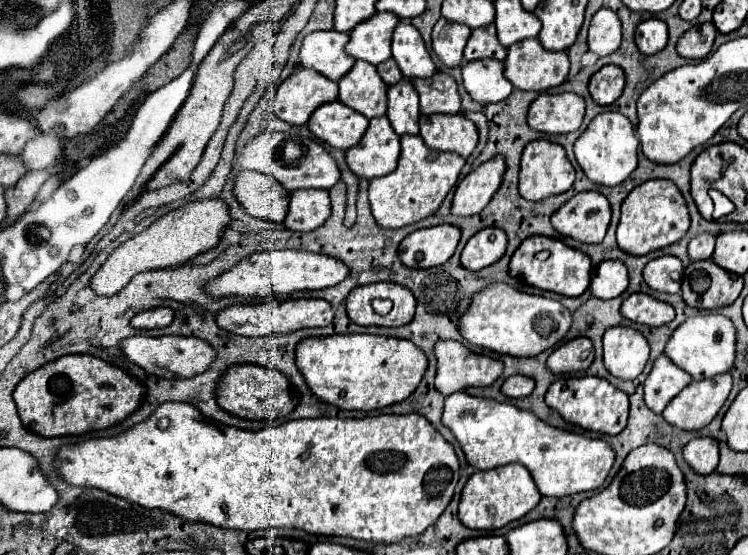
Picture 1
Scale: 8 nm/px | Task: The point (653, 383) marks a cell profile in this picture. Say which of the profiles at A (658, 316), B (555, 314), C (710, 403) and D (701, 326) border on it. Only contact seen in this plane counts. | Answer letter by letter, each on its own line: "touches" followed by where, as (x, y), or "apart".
A: apart
B: apart
C: touches (676, 396)
D: touches (679, 366)

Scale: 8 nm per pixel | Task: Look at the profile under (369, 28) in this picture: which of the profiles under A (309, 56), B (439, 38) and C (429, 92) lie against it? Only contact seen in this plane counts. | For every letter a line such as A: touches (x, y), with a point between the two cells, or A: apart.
A: touches (345, 47)
B: apart
C: apart

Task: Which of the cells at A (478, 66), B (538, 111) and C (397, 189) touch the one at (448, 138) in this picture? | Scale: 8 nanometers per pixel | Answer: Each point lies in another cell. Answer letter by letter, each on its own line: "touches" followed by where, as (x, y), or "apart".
A: apart
B: apart
C: touches (440, 150)

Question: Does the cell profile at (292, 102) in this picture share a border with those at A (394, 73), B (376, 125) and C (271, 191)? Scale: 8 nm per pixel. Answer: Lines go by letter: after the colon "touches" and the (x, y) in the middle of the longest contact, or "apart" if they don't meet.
A: apart
B: apart
C: apart

